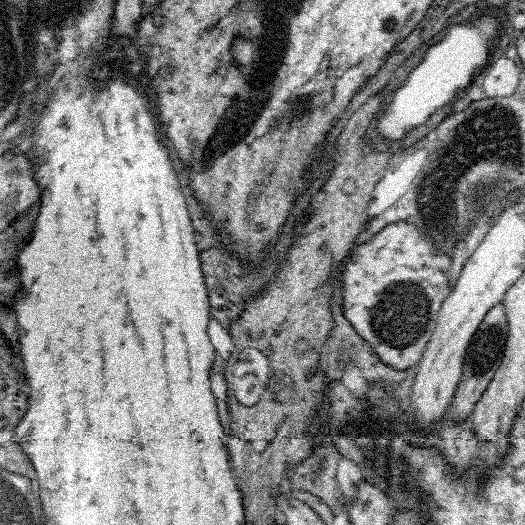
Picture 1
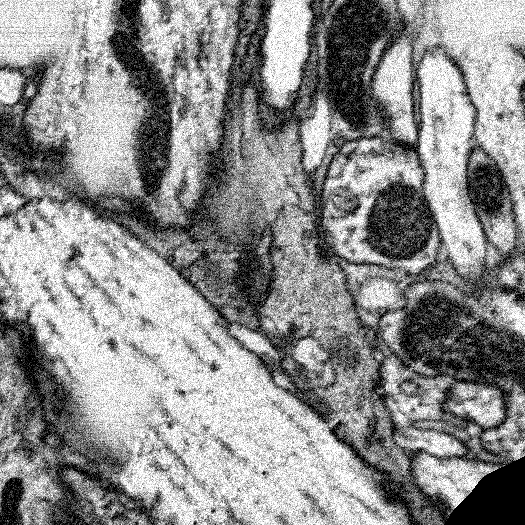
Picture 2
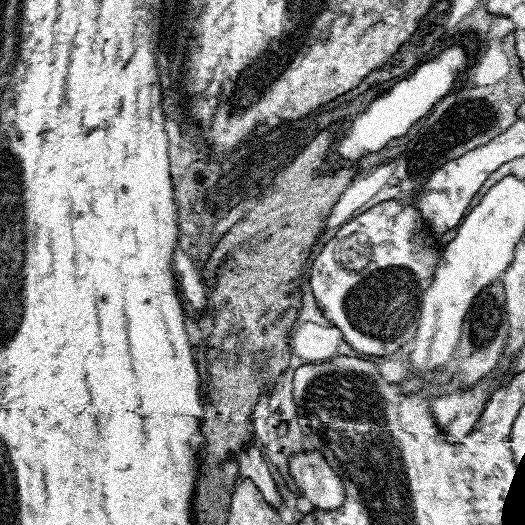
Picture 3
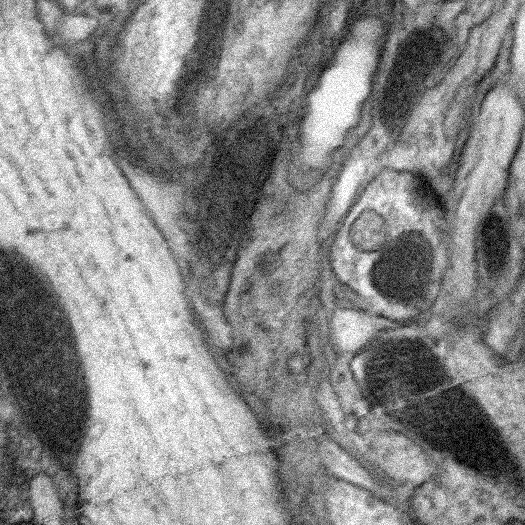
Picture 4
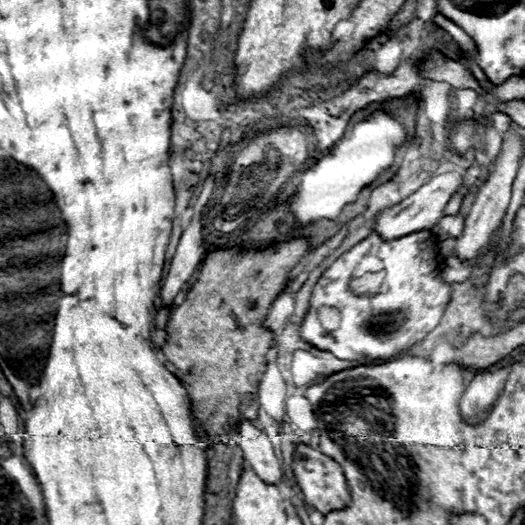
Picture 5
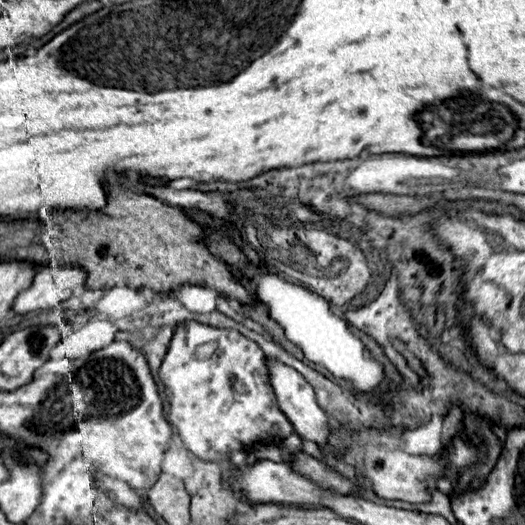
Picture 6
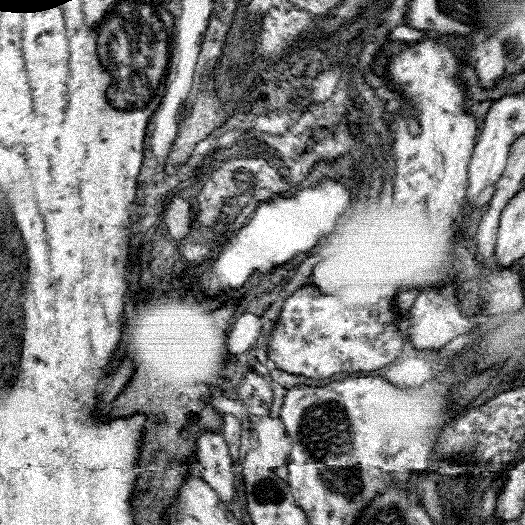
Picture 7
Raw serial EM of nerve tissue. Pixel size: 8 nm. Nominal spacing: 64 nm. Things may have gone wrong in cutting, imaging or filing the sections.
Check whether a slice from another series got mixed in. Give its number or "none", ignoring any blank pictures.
none

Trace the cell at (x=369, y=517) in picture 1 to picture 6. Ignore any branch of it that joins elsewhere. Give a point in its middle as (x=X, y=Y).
(x=9, y=367)

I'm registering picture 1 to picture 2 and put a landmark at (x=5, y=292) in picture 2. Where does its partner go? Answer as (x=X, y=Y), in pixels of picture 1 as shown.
(x=40, y=138)

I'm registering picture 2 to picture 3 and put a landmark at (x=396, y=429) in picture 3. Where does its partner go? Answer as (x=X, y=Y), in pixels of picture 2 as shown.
(x=487, y=311)

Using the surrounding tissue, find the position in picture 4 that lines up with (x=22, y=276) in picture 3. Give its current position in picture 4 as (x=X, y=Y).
(x=75, y=367)

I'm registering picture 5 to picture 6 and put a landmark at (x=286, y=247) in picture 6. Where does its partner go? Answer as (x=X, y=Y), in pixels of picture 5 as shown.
(x=244, y=192)

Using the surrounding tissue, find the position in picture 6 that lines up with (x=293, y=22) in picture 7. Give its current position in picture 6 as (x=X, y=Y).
(x=512, y=295)

